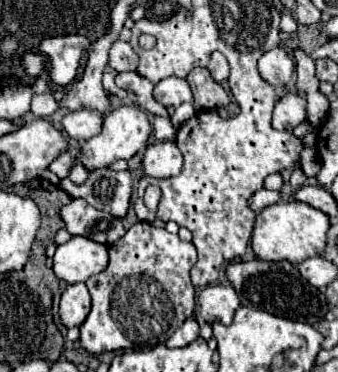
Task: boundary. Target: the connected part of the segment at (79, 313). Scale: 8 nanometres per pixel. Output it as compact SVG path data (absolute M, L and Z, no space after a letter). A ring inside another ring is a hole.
M85 283L69 285L61 295L61 305L59 305L61 323L67 329L79 327L87 319L89 311L91 311L91 295Z

